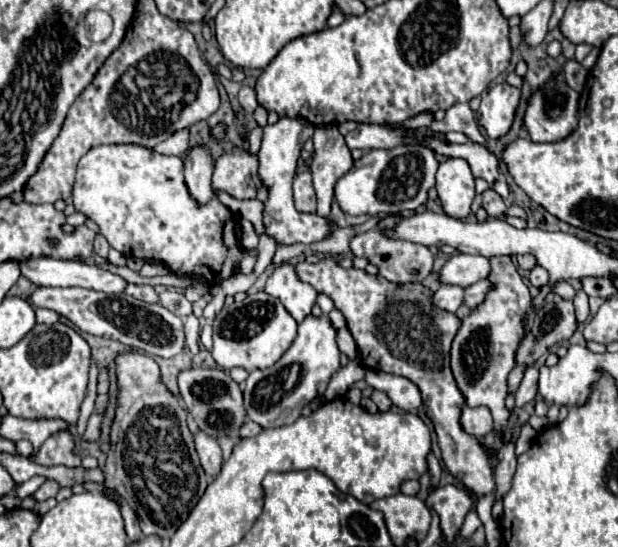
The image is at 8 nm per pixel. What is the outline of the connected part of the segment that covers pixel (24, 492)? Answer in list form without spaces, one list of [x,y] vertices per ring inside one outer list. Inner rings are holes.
[[[33,476],[31,480],[23,482],[23,484],[17,488],[17,496],[19,496],[19,498],[27,498],[27,496],[33,494],[33,492],[43,484],[43,482],[45,482],[43,476]]]

